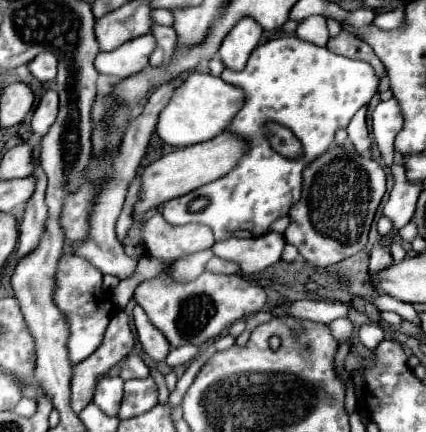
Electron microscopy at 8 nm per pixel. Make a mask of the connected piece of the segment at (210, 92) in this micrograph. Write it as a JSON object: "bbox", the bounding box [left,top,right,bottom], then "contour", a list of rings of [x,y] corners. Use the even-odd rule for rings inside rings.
{"bbox":[157,72,245,146],"contour":[[[191,72],[185,78],[185,82],[175,90],[167,108],[159,114],[157,134],[165,144],[171,146],[191,146],[191,144],[207,142],[213,136],[221,134],[231,124],[235,114],[241,110],[243,102],[245,102],[245,94],[241,88],[227,84],[211,74]]]}

